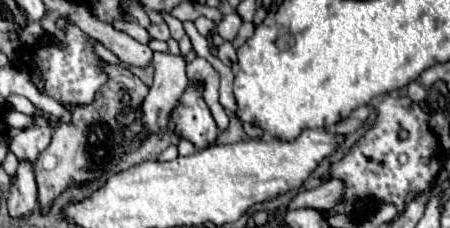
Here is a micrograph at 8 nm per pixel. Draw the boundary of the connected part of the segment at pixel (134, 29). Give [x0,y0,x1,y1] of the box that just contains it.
[114,20,152,44]

